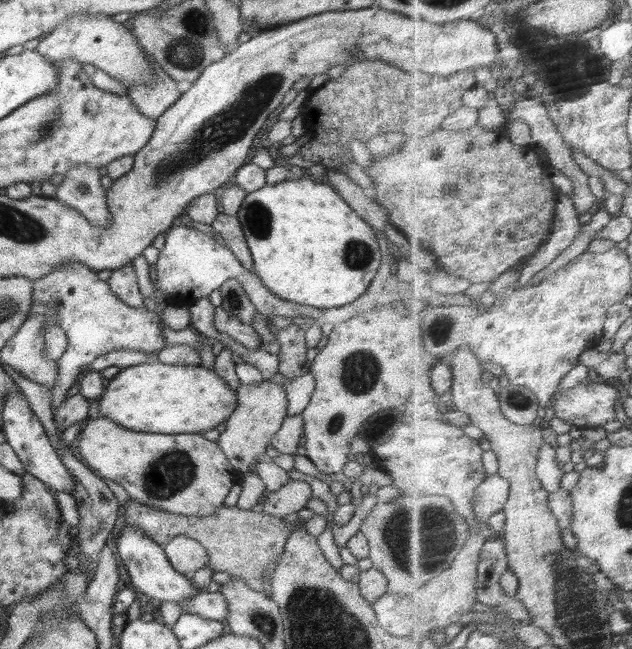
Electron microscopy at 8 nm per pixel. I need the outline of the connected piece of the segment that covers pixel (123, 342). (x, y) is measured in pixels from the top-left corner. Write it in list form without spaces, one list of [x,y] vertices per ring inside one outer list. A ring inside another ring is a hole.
[[[66,263],[55,268],[48,277],[32,282],[32,301],[52,307],[57,312],[57,324],[64,329],[68,344],[57,361],[57,377],[51,390],[53,414],[66,400],[68,389],[101,355],[120,349],[160,353],[165,346],[161,333],[161,314],[147,308],[132,308],[112,294],[108,282],[98,278],[97,271],[82,263]]]

